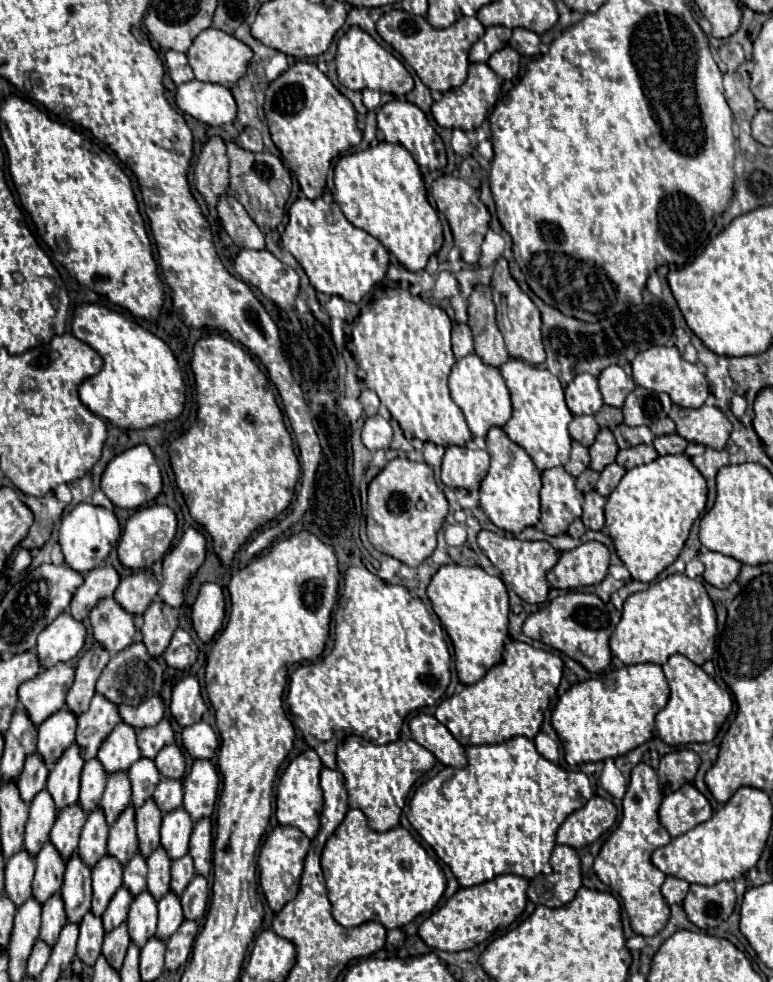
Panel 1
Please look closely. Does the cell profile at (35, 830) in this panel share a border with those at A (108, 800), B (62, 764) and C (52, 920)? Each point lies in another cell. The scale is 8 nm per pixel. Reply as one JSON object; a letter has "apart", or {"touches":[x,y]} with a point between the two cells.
{"A":"apart","B":{"touches":[52,799]},"C":"apart"}

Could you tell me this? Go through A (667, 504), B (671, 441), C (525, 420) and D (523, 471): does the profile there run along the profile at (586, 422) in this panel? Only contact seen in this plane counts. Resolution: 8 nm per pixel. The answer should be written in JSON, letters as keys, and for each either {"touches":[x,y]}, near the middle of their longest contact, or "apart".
{"A":"apart","B":"apart","C":{"touches":[568,430]},"D":"apart"}

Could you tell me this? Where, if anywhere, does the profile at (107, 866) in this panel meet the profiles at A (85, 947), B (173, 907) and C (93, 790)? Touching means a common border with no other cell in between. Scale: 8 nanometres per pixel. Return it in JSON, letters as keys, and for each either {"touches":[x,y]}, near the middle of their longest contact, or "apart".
{"A":{"touches":[95,915]},"B":"apart","C":"apart"}

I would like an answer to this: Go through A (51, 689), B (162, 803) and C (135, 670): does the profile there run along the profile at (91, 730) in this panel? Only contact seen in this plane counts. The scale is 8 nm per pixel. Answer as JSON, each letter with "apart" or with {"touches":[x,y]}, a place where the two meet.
{"A":"apart","B":"apart","C":{"touches":[107,699]}}

